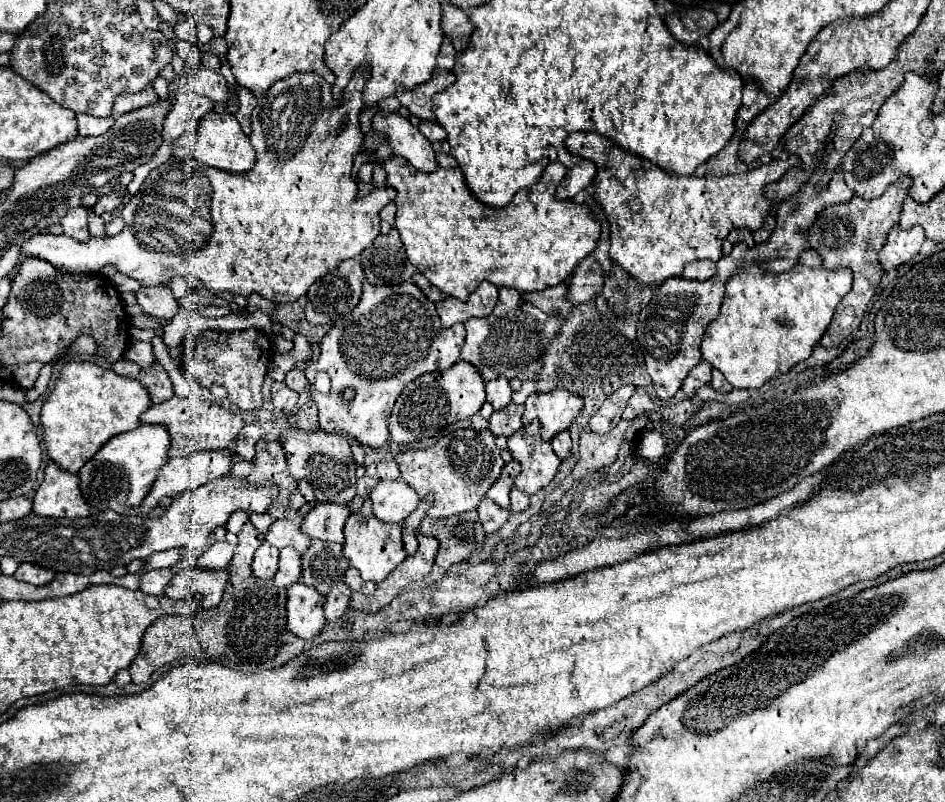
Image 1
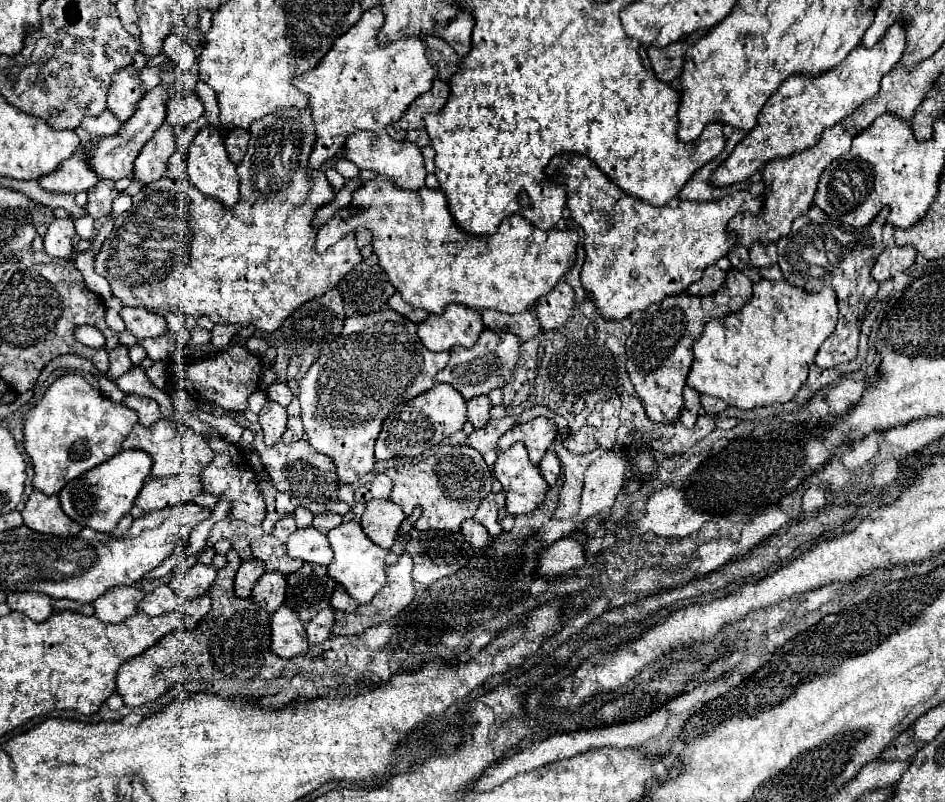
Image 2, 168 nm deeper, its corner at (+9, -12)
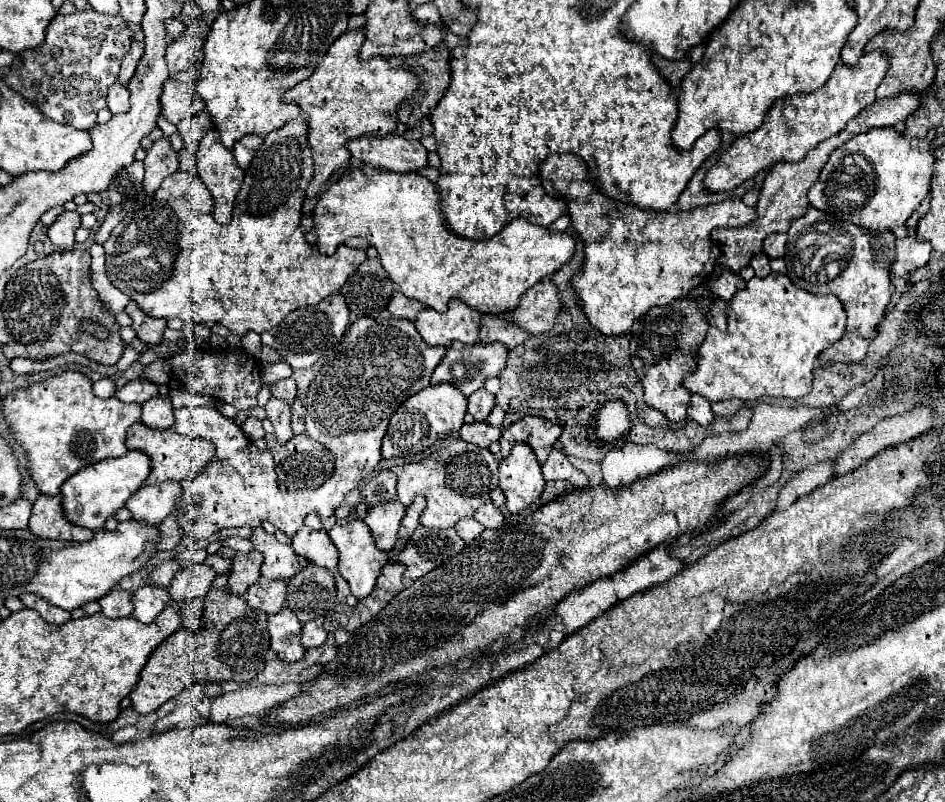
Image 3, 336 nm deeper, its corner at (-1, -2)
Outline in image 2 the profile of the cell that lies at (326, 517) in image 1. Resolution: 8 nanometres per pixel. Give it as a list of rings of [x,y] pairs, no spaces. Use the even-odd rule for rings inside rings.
[[[314,526],[298,528],[296,532],[292,532],[286,542],[286,548],[292,558],[300,558],[304,562],[328,566],[332,560],[332,550],[326,534],[316,530]]]

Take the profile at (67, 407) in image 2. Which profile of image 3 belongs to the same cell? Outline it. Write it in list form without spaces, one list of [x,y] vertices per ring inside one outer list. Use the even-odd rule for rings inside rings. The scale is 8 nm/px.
[[[60,372],[48,380],[12,390],[2,400],[2,414],[20,446],[28,454],[28,472],[36,488],[56,496],[66,478],[106,458],[128,452],[124,440],[130,424],[140,420],[142,406],[120,402],[116,396],[102,400],[92,392],[92,382],[82,372]]]

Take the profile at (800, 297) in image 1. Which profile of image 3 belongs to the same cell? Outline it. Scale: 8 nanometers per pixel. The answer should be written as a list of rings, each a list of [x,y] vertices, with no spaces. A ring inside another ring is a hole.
[[[768,274],[766,278],[754,276],[746,290],[736,292],[728,300],[728,330],[718,332],[710,328],[696,356],[696,368],[684,378],[684,388],[700,394],[708,402],[722,402],[728,398],[758,400],[762,396],[798,400],[812,390],[812,370],[822,350],[832,346],[844,336],[846,314],[836,296],[814,296],[796,288],[784,274]]]

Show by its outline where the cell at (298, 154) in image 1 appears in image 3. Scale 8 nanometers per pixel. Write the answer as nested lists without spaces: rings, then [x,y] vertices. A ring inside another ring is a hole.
[[[298,116],[296,120],[290,120],[284,128],[280,130],[274,130],[270,132],[268,136],[264,136],[264,142],[260,146],[260,150],[256,152],[250,168],[246,170],[246,178],[244,178],[244,184],[236,196],[236,206],[234,206],[234,218],[228,226],[220,226],[214,218],[212,218],[212,206],[214,206],[214,200],[208,192],[208,188],[202,184],[202,180],[198,176],[192,176],[188,172],[174,172],[170,174],[162,184],[160,188],[156,190],[156,194],[152,198],[146,198],[142,202],[138,202],[136,206],[132,206],[132,212],[128,214],[128,222],[120,222],[112,232],[116,232],[114,236],[118,236],[118,244],[108,240],[106,242],[106,248],[108,246],[114,246],[114,250],[118,248],[118,290],[122,290],[124,294],[128,294],[144,314],[152,316],[152,318],[182,318],[186,324],[202,324],[202,326],[208,326],[212,328],[214,324],[222,324],[226,326],[232,334],[236,336],[244,336],[246,332],[256,332],[256,334],[262,334],[274,326],[278,326],[282,322],[282,318],[288,314],[288,312],[294,312],[298,308],[304,308],[304,306],[312,306],[312,304],[318,304],[320,300],[324,300],[326,296],[330,294],[336,294],[338,288],[346,282],[346,278],[366,260],[366,252],[364,250],[352,250],[352,248],[346,248],[346,246],[338,246],[336,254],[332,254],[330,258],[320,254],[316,248],[312,248],[304,236],[294,236],[294,234],[302,234],[300,232],[300,210],[302,210],[302,202],[306,198],[306,188],[308,188],[308,182],[312,178],[312,170],[314,170],[314,162],[312,162],[312,150],[306,142],[306,134],[308,134],[308,126],[304,122],[302,116]]]

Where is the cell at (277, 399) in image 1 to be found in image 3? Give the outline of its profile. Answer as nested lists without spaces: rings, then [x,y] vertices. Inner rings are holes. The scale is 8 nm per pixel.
[[[270,398],[270,402],[266,404],[266,414],[268,414],[268,420],[274,426],[274,432],[276,432],[276,438],[278,438],[280,444],[284,444],[286,440],[290,440],[294,436],[292,428],[290,428],[292,408],[288,404],[284,404],[278,398]]]

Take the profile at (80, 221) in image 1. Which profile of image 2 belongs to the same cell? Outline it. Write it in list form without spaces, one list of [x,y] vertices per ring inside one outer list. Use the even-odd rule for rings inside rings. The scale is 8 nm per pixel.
[[[56,218],[44,236],[44,252],[56,258],[68,258],[74,250],[74,222],[72,218]]]

